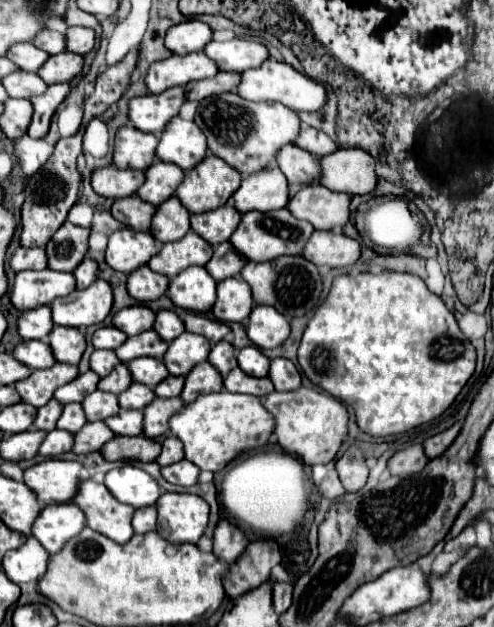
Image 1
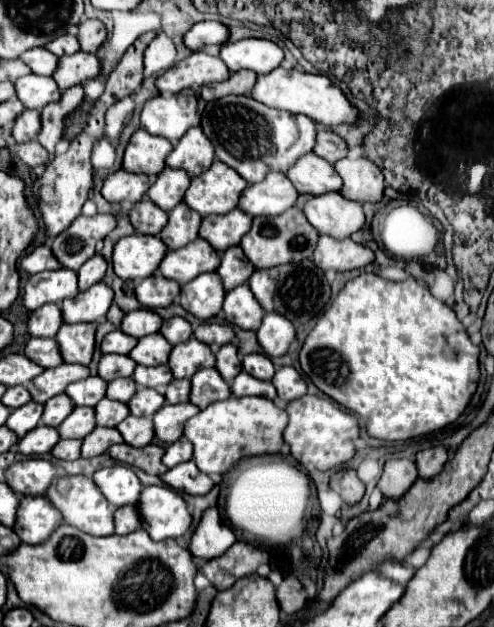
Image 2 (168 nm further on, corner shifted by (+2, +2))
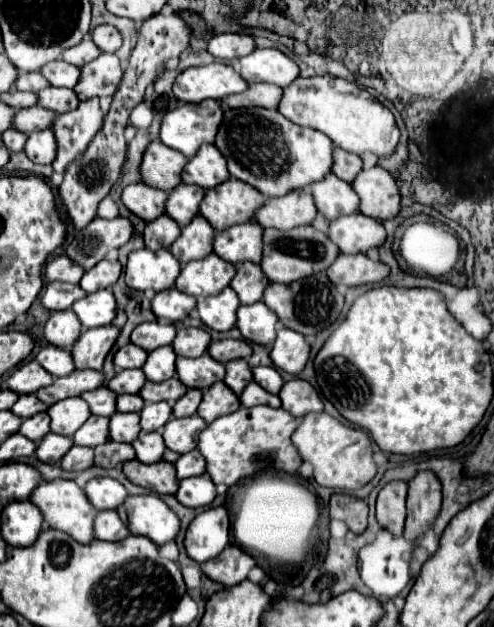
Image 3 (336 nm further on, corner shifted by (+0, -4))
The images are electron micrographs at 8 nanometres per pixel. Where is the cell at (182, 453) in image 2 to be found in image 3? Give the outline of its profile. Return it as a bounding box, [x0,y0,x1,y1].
[175,448,207,480]

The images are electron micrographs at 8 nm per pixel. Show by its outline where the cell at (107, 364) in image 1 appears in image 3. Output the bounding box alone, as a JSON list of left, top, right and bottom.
[107,370,145,394]

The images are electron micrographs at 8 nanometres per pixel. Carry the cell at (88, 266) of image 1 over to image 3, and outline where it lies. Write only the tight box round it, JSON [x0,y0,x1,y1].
[81,260,121,292]

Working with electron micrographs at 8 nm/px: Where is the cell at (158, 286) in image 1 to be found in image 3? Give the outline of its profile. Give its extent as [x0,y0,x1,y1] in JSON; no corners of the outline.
[151,288,195,322]

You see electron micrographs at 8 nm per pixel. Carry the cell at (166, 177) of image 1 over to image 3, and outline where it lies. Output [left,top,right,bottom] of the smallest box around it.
[167,184,205,226]

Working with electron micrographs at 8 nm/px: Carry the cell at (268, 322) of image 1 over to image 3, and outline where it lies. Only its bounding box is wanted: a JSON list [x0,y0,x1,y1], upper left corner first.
[271,328,311,374]

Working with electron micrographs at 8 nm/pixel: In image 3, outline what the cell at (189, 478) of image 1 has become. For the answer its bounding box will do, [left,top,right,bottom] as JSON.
[175,474,215,508]

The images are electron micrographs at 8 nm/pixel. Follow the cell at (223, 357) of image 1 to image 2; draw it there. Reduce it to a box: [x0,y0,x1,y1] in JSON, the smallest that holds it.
[215,344,243,384]

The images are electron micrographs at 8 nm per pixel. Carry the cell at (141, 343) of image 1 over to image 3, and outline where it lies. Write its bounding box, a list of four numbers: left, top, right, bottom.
[143,346,175,382]

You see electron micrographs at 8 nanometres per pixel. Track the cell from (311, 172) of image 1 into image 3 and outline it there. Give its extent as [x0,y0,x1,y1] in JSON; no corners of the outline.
[311,174,359,220]

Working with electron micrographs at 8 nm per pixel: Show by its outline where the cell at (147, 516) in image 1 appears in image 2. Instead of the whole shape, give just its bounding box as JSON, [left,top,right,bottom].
[115,506,141,534]

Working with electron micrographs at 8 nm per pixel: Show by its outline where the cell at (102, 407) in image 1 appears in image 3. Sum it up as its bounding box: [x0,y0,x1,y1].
[109,412,141,444]

